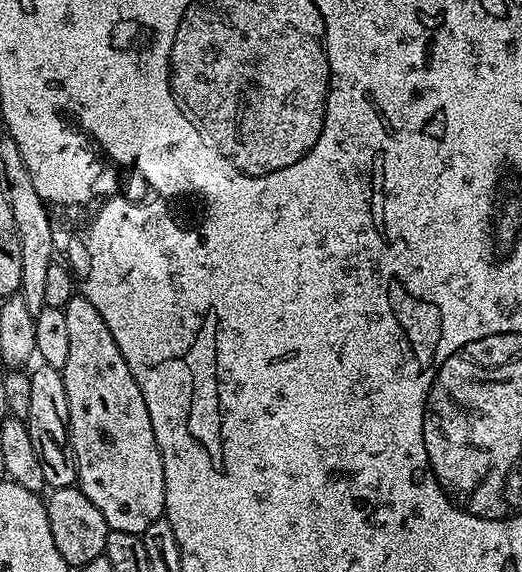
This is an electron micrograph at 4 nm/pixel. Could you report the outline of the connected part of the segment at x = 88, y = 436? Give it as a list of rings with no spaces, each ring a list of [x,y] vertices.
[[[80,295],[70,297],[67,304],[65,304],[64,310],[65,318],[67,319],[67,363],[64,369],[61,370],[61,377],[65,380],[65,390],[67,391],[69,443],[73,460],[77,467],[77,485],[80,488],[81,494],[97,508],[99,515],[103,515],[103,519],[108,523],[112,532],[143,534],[147,531],[147,527],[151,527],[151,523],[162,520],[165,516],[163,459],[161,458],[159,447],[155,443],[155,431],[151,427],[151,415],[147,415],[147,403],[143,399],[143,395],[139,391],[139,387],[135,383],[135,379],[131,375],[127,363],[119,351],[115,339],[111,339],[111,331],[107,327],[107,323],[103,323],[103,315],[99,315],[99,311],[95,311],[95,307],[91,307],[91,303],[87,298]]]

